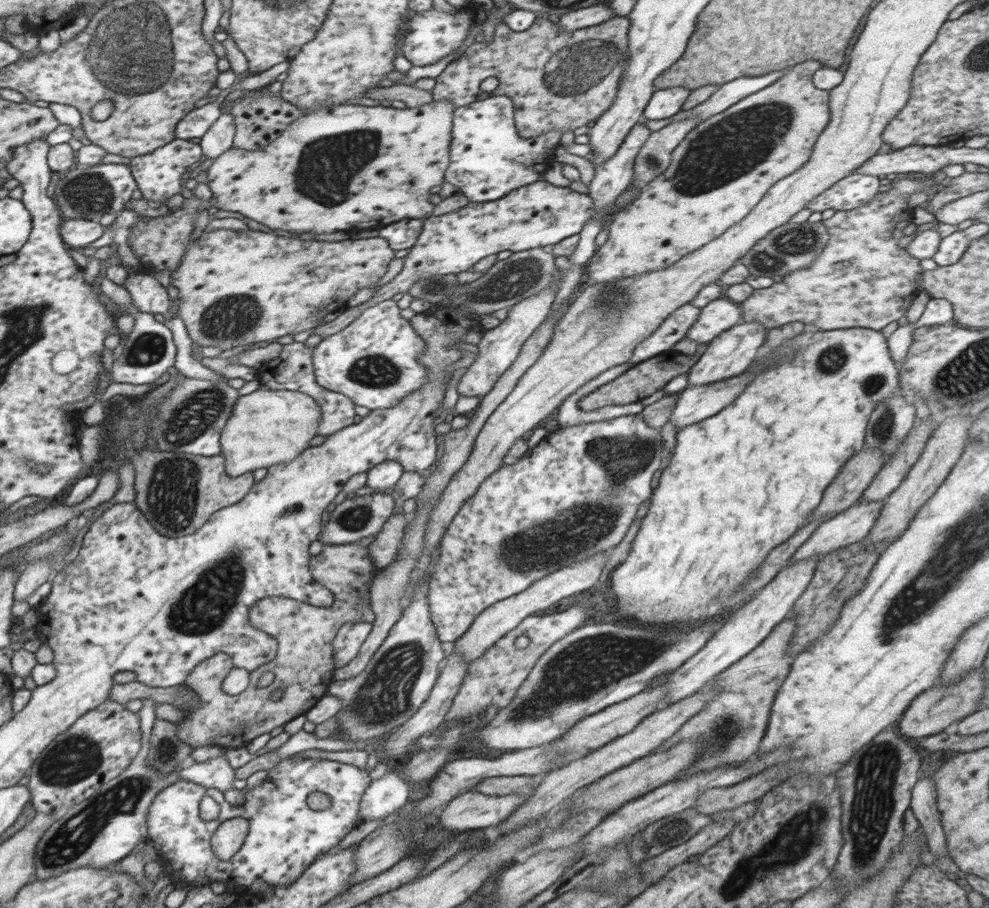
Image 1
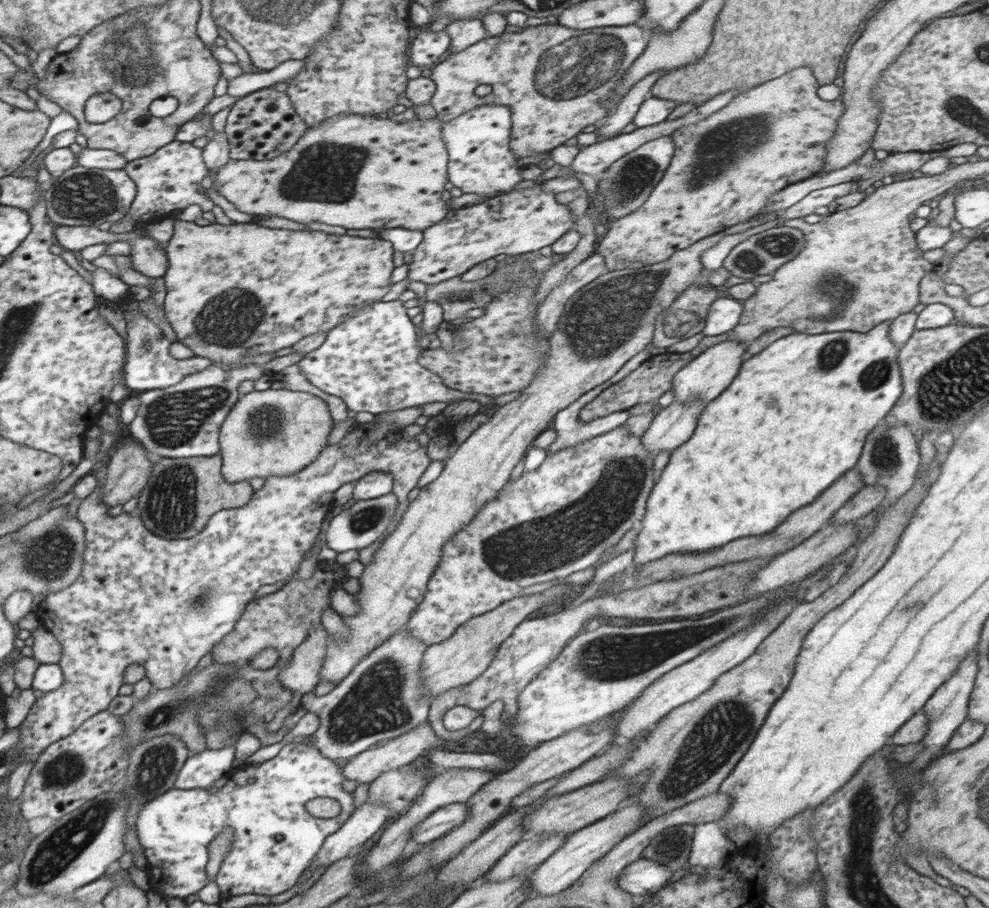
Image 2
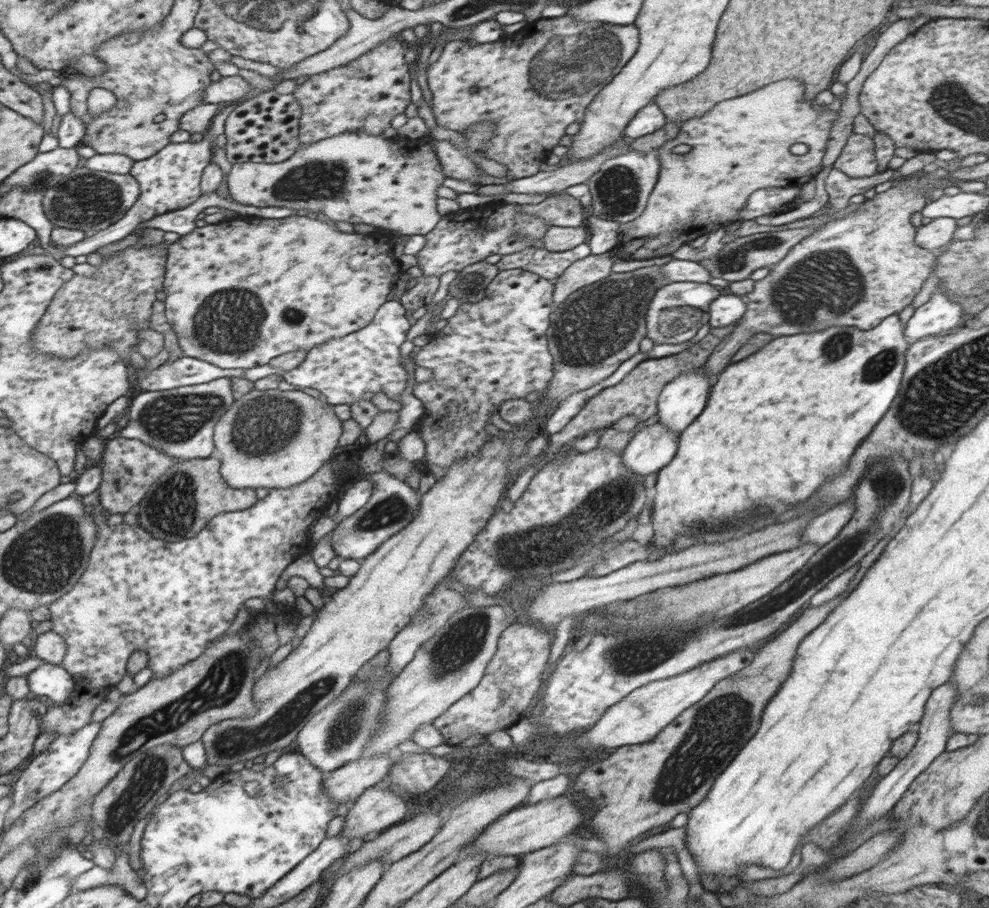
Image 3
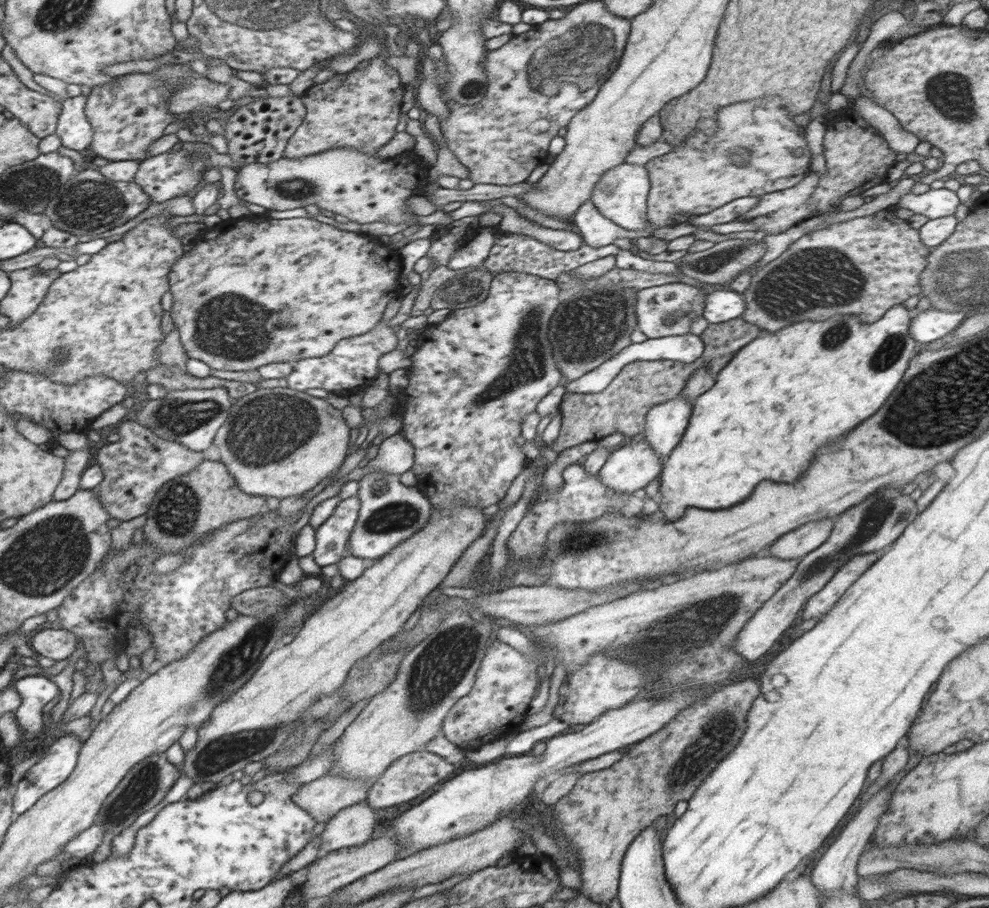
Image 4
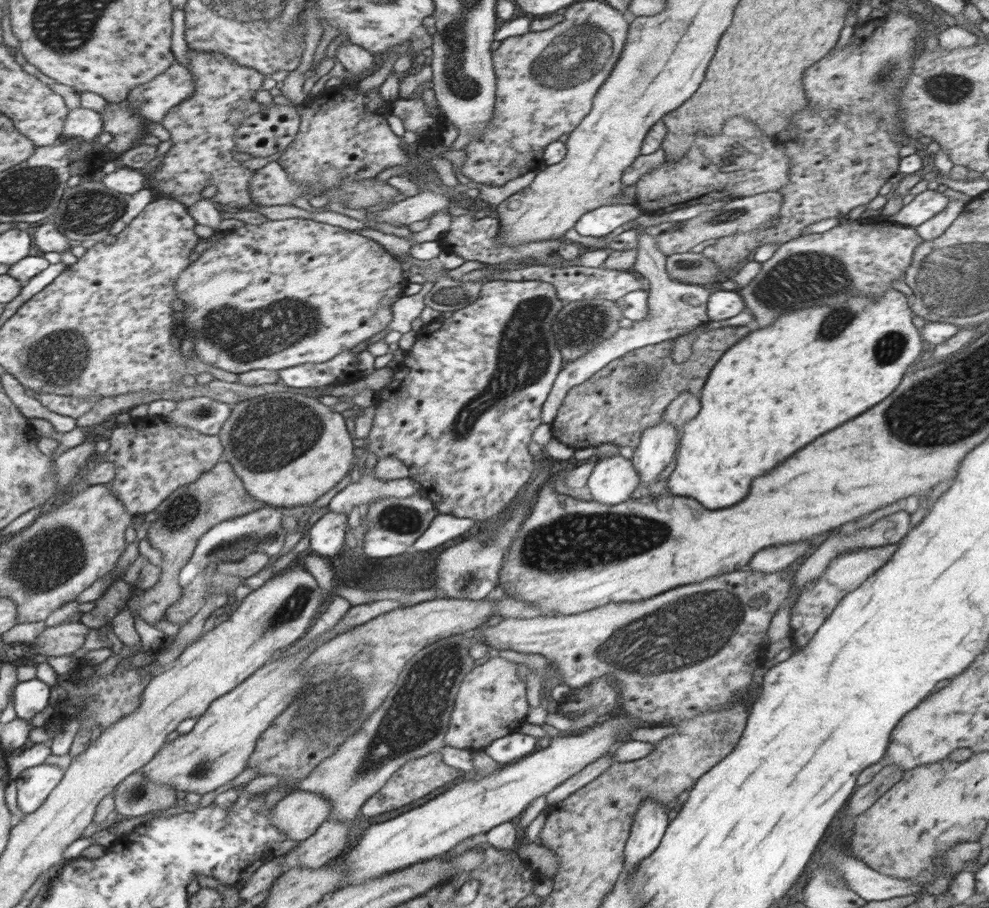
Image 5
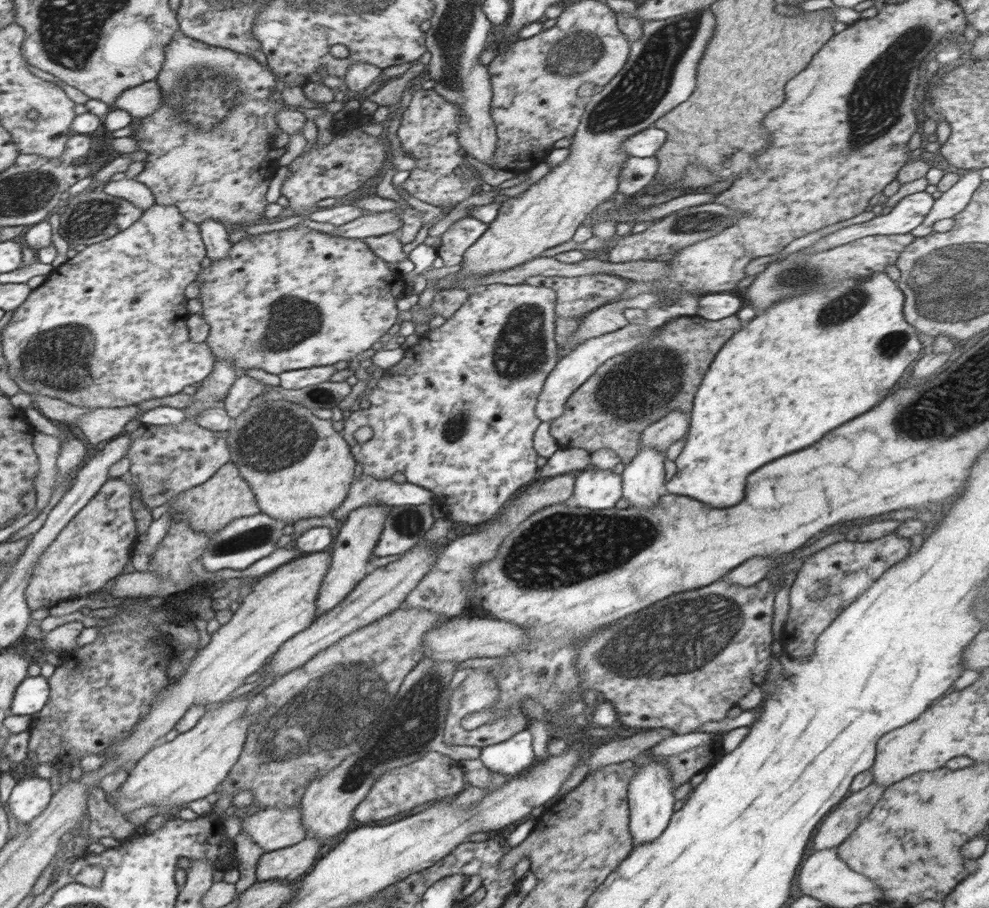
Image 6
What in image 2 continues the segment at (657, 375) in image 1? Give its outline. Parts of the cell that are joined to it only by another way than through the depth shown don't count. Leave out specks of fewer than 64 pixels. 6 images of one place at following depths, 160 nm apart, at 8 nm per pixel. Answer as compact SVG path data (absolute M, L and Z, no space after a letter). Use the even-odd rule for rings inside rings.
M724 333L718 336L704 336L698 343L696 348L685 353L666 352L656 356L650 355L634 372L631 372L626 378L620 382L614 383L604 390L594 401L586 404L579 413L579 420L582 422L590 422L592 420L608 416L614 412L626 411L638 404L658 404L658 398L671 390L673 376L684 368L690 361L694 360L699 354L702 354L707 348L714 344L720 344L729 337L729 334Z

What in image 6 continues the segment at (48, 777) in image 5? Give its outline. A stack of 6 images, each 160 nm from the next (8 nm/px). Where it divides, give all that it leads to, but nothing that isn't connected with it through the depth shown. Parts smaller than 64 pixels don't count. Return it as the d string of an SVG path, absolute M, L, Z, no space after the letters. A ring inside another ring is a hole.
M25 777L18 781L9 797L8 808L17 822L28 824L50 806L52 788L47 777Z

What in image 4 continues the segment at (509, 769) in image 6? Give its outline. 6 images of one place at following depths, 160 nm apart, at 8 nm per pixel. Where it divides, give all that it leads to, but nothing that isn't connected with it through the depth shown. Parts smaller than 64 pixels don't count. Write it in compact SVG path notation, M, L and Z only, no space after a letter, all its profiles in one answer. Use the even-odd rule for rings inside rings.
M554 718L546 725L534 727L528 731L516 731L507 742L504 756L529 754L536 742L546 741L568 730L568 727L569 725L565 722Z

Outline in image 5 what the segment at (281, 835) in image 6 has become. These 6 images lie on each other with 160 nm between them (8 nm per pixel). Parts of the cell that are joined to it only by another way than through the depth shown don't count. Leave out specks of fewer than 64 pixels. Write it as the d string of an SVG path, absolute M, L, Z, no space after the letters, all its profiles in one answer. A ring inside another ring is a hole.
M297 789L278 801L271 810L271 824L275 824L287 838L303 841L331 816L331 804L327 798Z

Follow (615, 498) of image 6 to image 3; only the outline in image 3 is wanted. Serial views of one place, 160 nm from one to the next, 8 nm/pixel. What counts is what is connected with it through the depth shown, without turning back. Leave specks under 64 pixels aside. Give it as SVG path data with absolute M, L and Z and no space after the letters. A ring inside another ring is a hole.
M662 423L636 432L622 451L622 465L632 473L646 477L658 473L676 455L680 435L668 431Z

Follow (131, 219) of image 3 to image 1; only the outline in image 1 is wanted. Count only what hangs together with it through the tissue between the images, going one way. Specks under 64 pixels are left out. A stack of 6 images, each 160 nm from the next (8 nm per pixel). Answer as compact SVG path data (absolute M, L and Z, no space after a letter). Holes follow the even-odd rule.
M174 139L172 142L131 160L130 167L137 188L142 197L157 203L172 204L186 194L184 181L189 175L188 168L198 162L201 156L201 146L184 139Z

